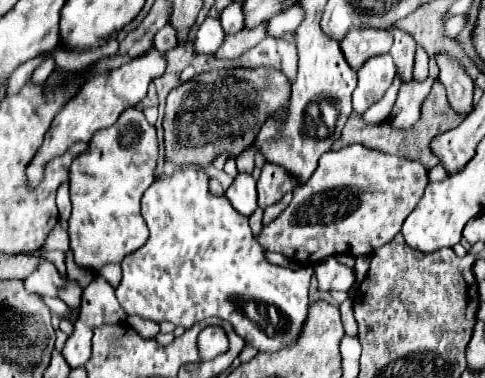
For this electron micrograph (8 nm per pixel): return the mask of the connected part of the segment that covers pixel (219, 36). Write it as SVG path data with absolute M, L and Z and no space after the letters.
M206 16L206 20L202 22L196 40L194 40L194 48L196 52L204 52L204 54L214 54L220 44L224 42L224 30L220 24L220 18L216 16Z

